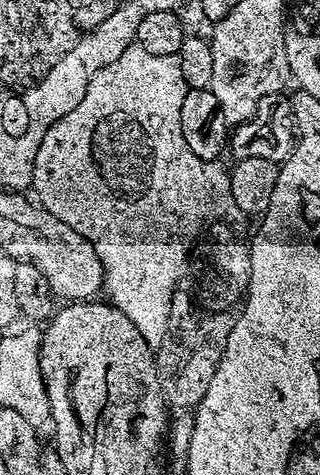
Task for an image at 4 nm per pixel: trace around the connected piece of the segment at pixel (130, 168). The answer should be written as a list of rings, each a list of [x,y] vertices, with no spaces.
[[[137,42],[130,44],[116,62],[112,62],[107,68],[100,69],[88,82],[88,90],[76,106],[64,118],[60,118],[50,127],[48,134],[44,134],[44,142],[40,142],[40,150],[36,150],[36,162],[34,163],[34,183],[32,192],[35,192],[37,203],[46,211],[52,213],[64,226],[72,226],[76,234],[88,238],[96,250],[96,254],[102,263],[102,269],[106,275],[104,281],[104,296],[109,303],[121,310],[130,319],[132,326],[140,330],[144,342],[152,346],[162,341],[166,333],[166,327],[170,321],[170,303],[178,289],[178,282],[182,278],[184,265],[192,252],[192,245],[203,235],[204,229],[223,219],[226,211],[231,211],[232,203],[230,198],[230,172],[221,168],[221,163],[201,160],[188,150],[188,142],[184,142],[184,134],[180,130],[180,106],[184,102],[188,89],[184,82],[184,74],[180,74],[177,56],[157,56],[148,54],[144,46]]]

